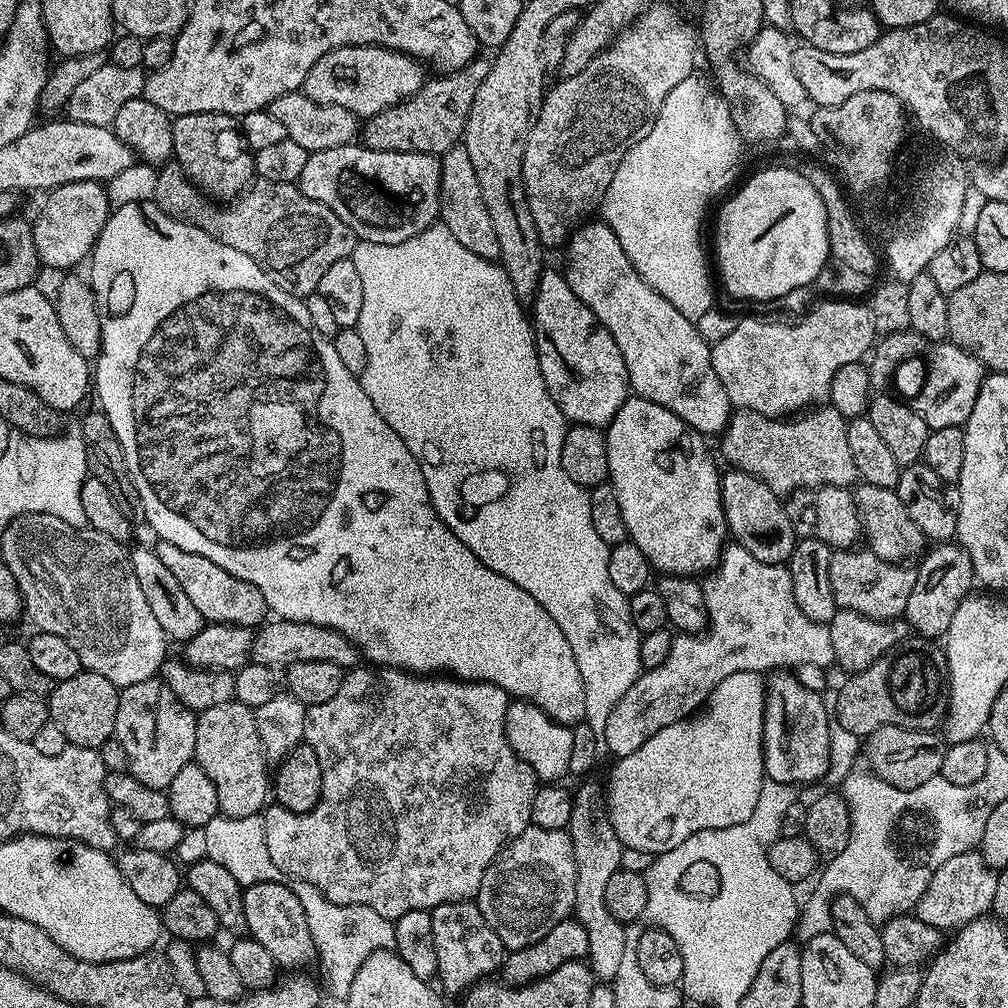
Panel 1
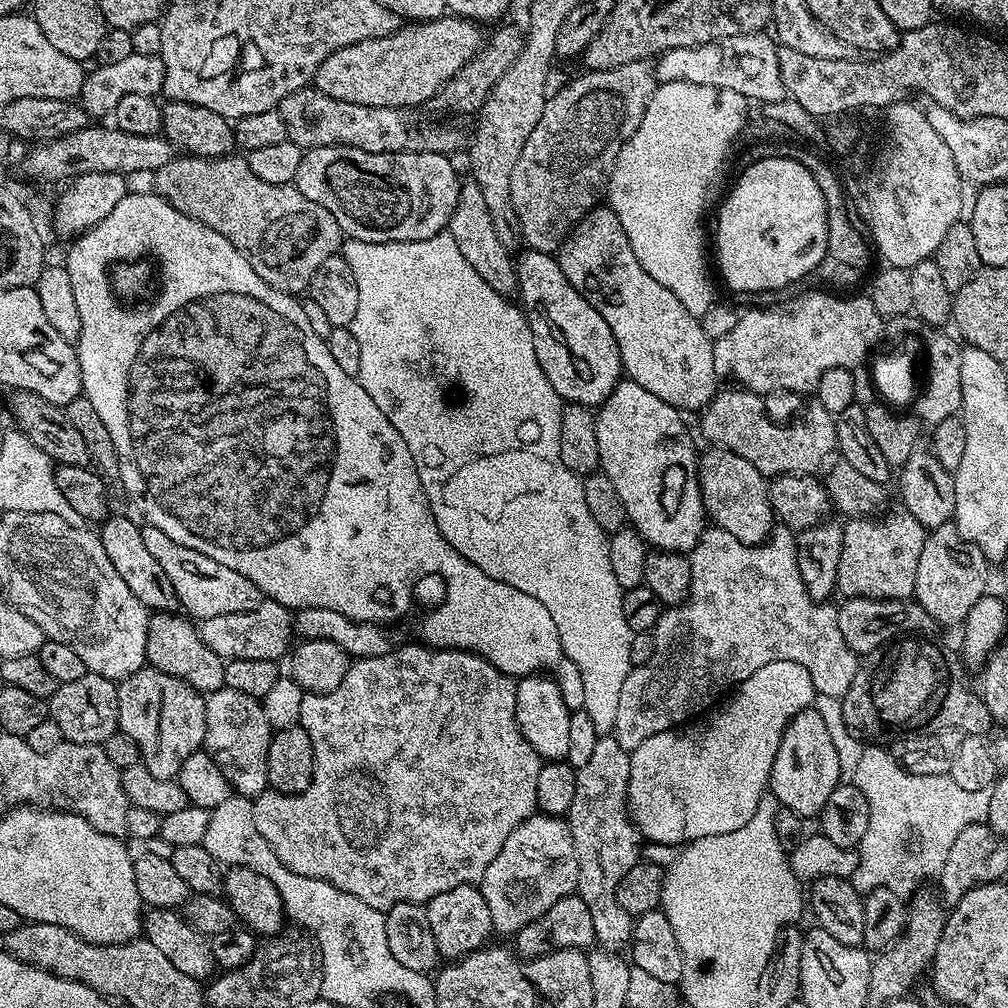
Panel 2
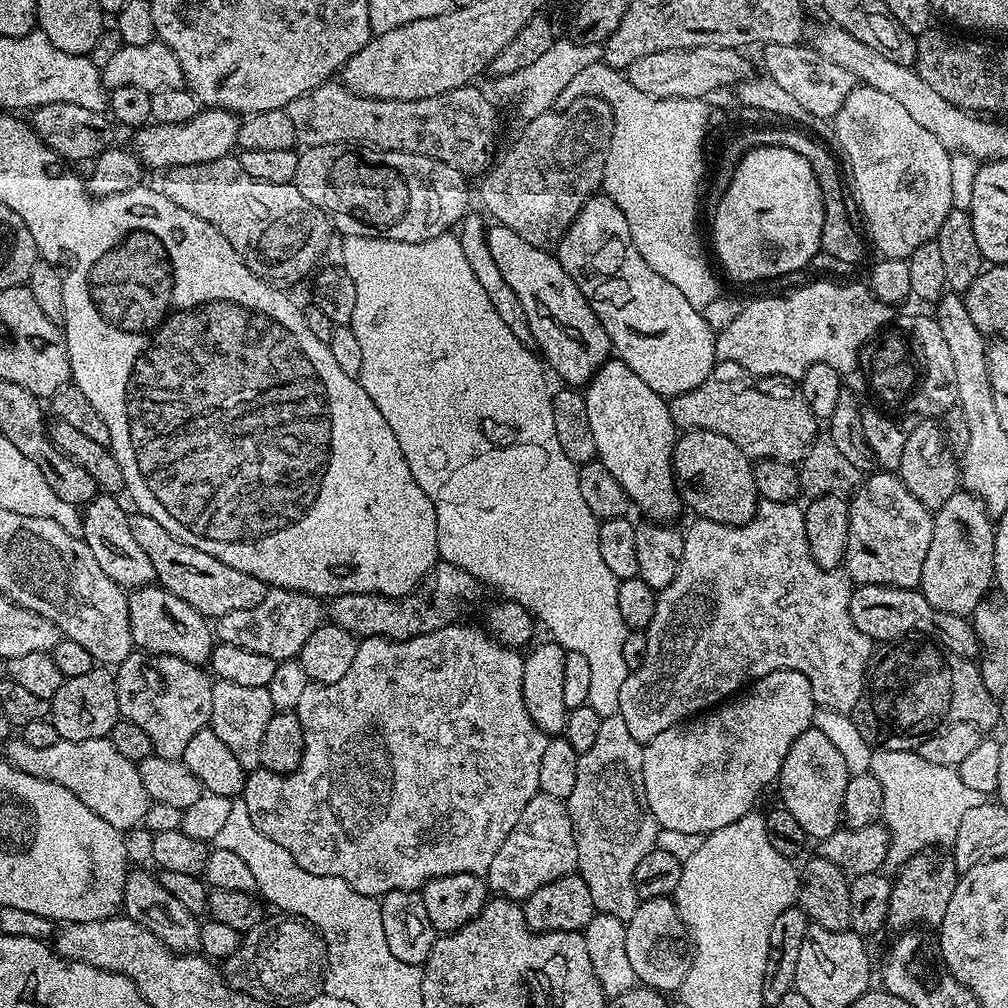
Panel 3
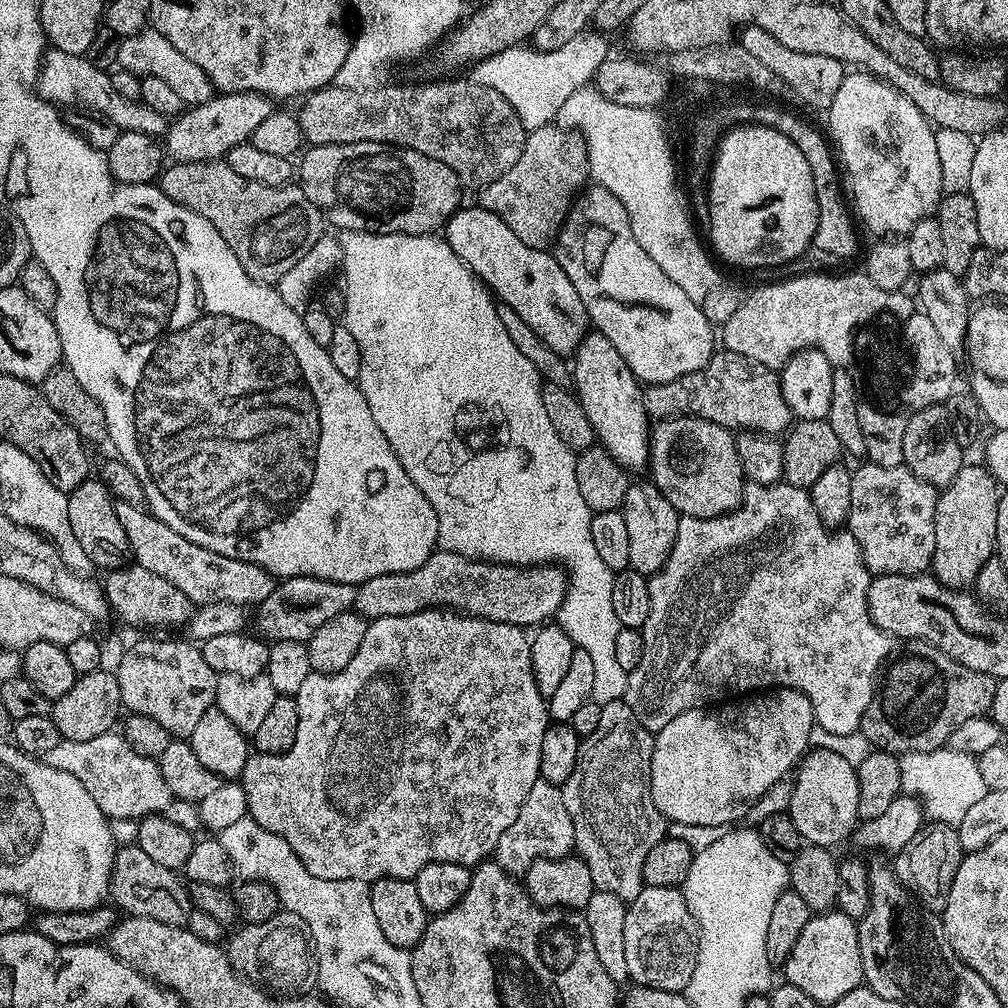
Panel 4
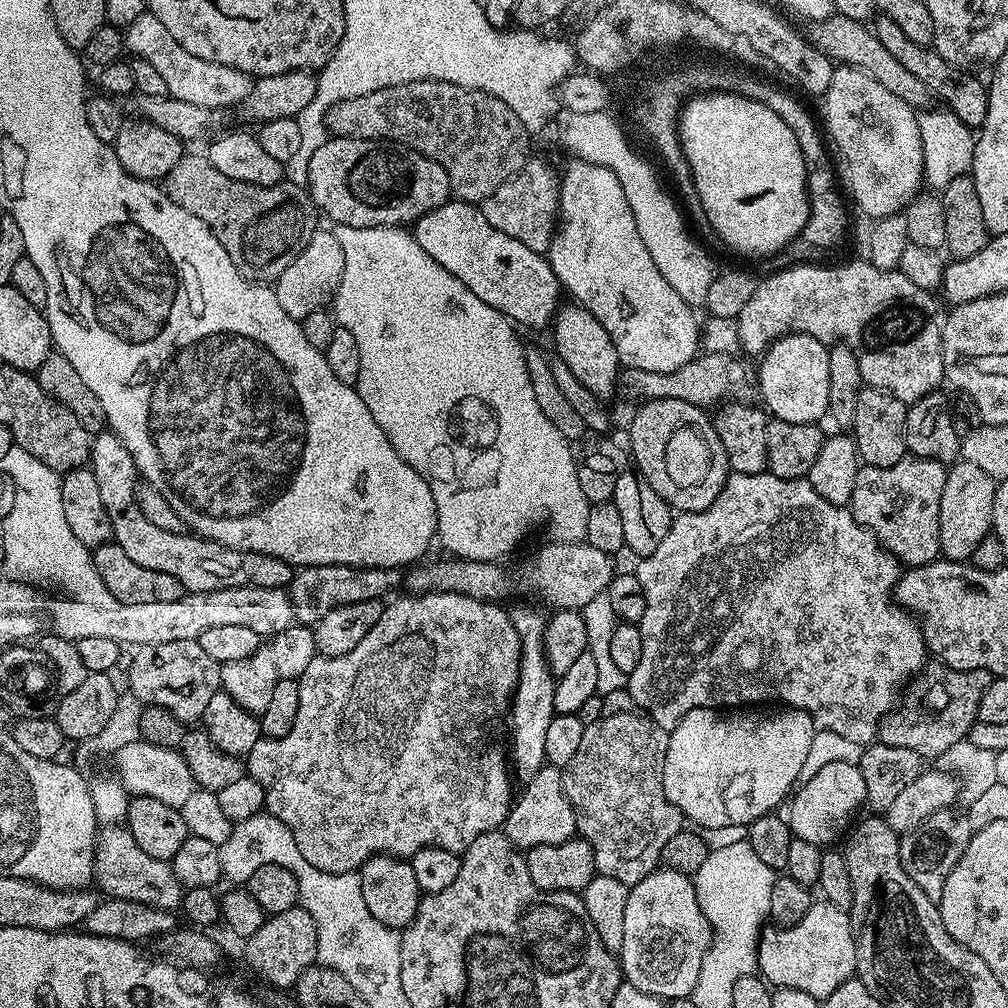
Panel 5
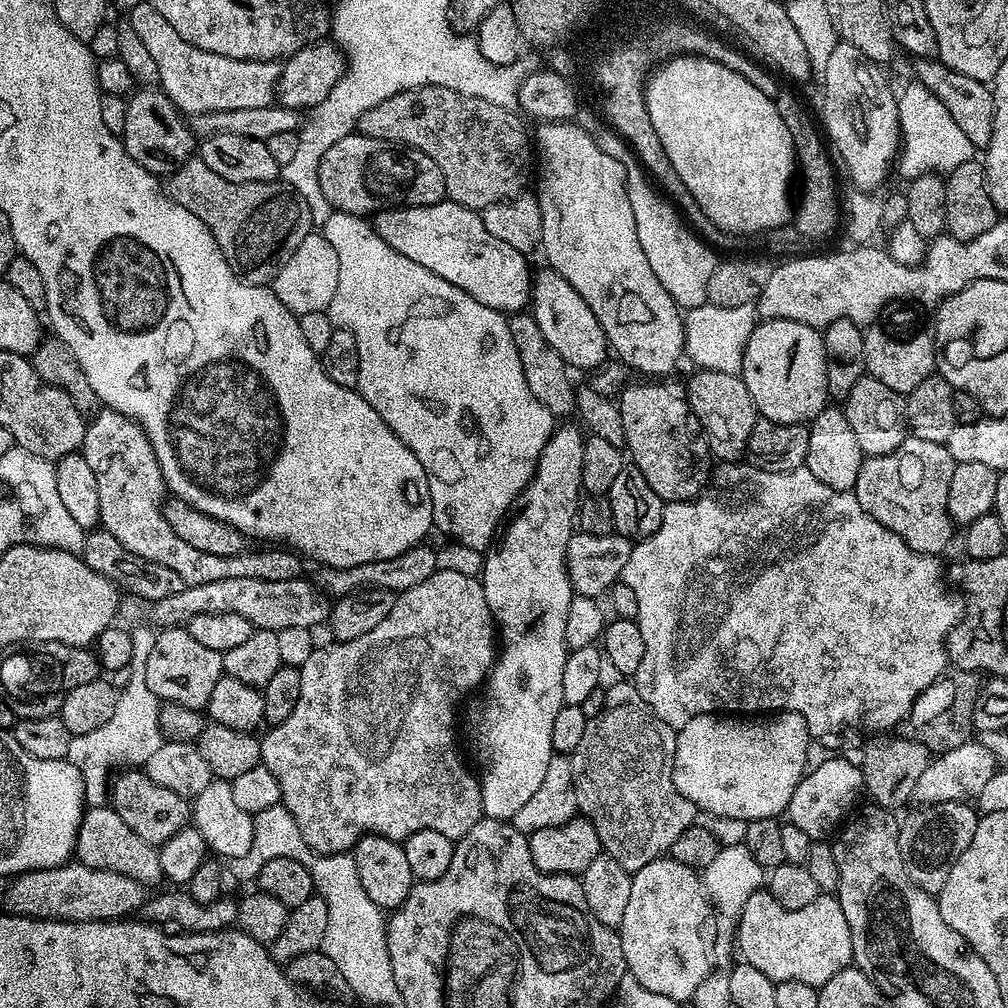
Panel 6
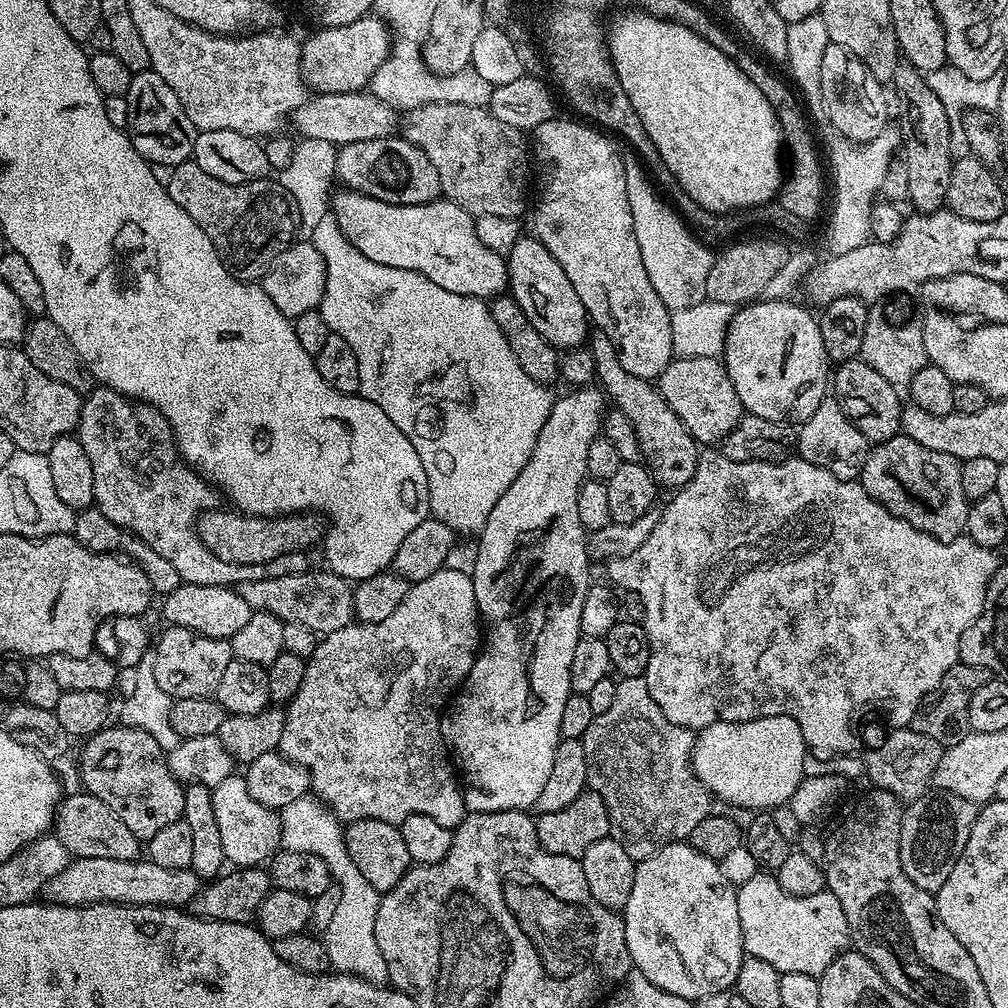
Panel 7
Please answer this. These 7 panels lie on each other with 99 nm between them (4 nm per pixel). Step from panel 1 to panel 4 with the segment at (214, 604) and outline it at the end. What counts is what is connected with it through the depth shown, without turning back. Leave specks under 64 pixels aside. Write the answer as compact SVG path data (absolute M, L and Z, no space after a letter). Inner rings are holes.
M116 500L115 506L118 522L122 522L122 530L126 530L126 538L130 542L131 559L146 570L166 578L166 582L178 586L178 590L182 590L193 605L230 602L258 606L270 598L276 588L277 577L262 566L214 554L214 550L206 550L206 546L198 546L190 542L190 538L182 538L178 530L170 530L166 522L144 508L135 508L121 500Z

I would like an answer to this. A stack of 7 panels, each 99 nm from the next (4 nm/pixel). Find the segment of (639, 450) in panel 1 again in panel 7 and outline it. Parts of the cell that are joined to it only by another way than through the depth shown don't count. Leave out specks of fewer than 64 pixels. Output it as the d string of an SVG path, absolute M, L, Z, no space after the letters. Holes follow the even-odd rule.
M524 234L507 249L508 288L510 295L522 306L526 318L534 325L534 330L542 334L557 350L581 347L589 339L590 321L588 312L582 306L582 298L570 286L566 270L558 266L558 258L546 250L541 240L535 235Z

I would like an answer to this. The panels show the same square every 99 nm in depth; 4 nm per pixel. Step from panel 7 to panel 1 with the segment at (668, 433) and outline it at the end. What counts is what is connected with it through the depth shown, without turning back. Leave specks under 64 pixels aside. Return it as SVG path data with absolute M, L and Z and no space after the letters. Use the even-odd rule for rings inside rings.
M725 471L720 481L720 497L724 503L724 517L731 539L750 550L758 562L767 564L784 564L798 539L784 509L785 501L779 500L776 495L776 488L766 486L766 482L745 472Z

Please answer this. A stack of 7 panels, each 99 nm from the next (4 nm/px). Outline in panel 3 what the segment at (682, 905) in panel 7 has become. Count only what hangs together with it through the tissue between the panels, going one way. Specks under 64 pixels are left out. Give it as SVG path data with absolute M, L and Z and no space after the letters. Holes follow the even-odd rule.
M663 896L637 903L634 914L626 922L626 954L643 987L655 988L665 994L675 993L682 987L686 974L692 969L694 949L688 927L676 909L675 899Z

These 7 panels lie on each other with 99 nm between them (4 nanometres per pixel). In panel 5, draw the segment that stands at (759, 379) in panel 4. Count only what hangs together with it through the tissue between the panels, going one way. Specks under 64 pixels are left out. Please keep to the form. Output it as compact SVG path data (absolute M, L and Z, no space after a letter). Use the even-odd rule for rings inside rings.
M705 351L697 355L695 360L686 362L686 366L678 366L678 370L669 372L651 372L624 366L620 370L618 392L635 402L678 398L705 410L711 409L711 404L718 403L720 399L728 400L724 402L740 402L748 398L751 392L753 395L758 372L753 365L751 368L746 361L736 359L735 355Z

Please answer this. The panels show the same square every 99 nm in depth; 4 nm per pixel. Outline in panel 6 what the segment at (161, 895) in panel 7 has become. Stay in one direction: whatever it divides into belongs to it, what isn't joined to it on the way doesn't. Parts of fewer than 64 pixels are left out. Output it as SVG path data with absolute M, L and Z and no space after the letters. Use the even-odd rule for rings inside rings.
M79 862L60 864L57 868L37 868L35 872L22 872L11 881L8 893L4 896L4 904L13 916L29 916L39 920L119 920L129 917L134 910L143 909L150 892L143 884L126 874L118 874L114 870L98 870Z

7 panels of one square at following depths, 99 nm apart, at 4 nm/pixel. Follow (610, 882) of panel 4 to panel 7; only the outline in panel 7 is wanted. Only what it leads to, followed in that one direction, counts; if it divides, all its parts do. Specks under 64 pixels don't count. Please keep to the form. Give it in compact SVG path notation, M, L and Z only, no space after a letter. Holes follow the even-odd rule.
M626 676L617 683L610 710L592 719L590 730L586 730L582 739L586 750L587 787L602 798L608 811L611 839L618 841L632 860L645 860L667 844L687 841L694 826L713 811L713 797L692 772L693 729L670 722L666 714L658 710L658 702L650 698L643 676Z

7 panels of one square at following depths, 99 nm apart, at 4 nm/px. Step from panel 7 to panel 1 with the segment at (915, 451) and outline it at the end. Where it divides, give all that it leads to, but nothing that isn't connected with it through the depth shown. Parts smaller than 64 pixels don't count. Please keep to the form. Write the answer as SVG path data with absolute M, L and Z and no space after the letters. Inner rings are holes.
M853 546L836 550L830 558L830 590L836 599L837 609L854 610L875 620L893 621L903 617L906 602L910 602L910 594L914 590L916 568L907 563L891 564L878 558L871 550L859 552L858 549Z

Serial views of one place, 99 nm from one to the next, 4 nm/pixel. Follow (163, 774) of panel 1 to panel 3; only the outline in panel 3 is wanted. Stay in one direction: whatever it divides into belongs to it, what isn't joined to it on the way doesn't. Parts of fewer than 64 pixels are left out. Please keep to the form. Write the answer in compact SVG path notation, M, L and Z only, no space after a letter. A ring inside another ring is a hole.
M134 650L122 663L115 665L114 675L121 717L138 726L150 738L155 755L171 760L181 759L190 738L194 738L194 734L198 734L198 730L209 727L212 719L214 680L201 665L191 664L182 658L152 656L149 652Z

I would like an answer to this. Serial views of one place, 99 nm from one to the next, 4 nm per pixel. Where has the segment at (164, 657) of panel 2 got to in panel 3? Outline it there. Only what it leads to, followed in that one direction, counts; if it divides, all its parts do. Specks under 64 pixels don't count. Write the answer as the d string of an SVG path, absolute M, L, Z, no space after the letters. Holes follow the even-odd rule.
M145 584L128 592L130 610L130 634L133 645L152 656L173 656L191 664L207 665L212 659L214 628L209 617L203 616L190 602L182 602L174 594L157 586Z

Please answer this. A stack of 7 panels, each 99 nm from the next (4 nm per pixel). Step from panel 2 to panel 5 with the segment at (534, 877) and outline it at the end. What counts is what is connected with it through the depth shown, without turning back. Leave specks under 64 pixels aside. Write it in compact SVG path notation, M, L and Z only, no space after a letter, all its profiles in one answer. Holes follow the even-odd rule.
M545 766L524 785L524 793L515 797L508 810L502 831L515 848L527 850L543 844L557 844L573 839L577 835L574 810L564 793L564 774L559 768Z

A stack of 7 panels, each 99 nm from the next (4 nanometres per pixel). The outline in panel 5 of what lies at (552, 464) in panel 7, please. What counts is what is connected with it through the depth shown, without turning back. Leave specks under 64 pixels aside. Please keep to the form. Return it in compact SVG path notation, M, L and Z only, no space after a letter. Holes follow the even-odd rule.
M515 608L511 609L514 630L518 630L520 639L520 681L516 683L516 692L512 695L512 706L510 709L510 728L512 724L512 748L510 744L510 764L517 777L527 782L538 774L540 768L545 767L546 761L544 751L546 750L546 730L550 726L552 717L557 710L554 706L554 694L556 693L557 677L553 676L548 668L548 659L544 653L544 627L546 616L536 608Z

